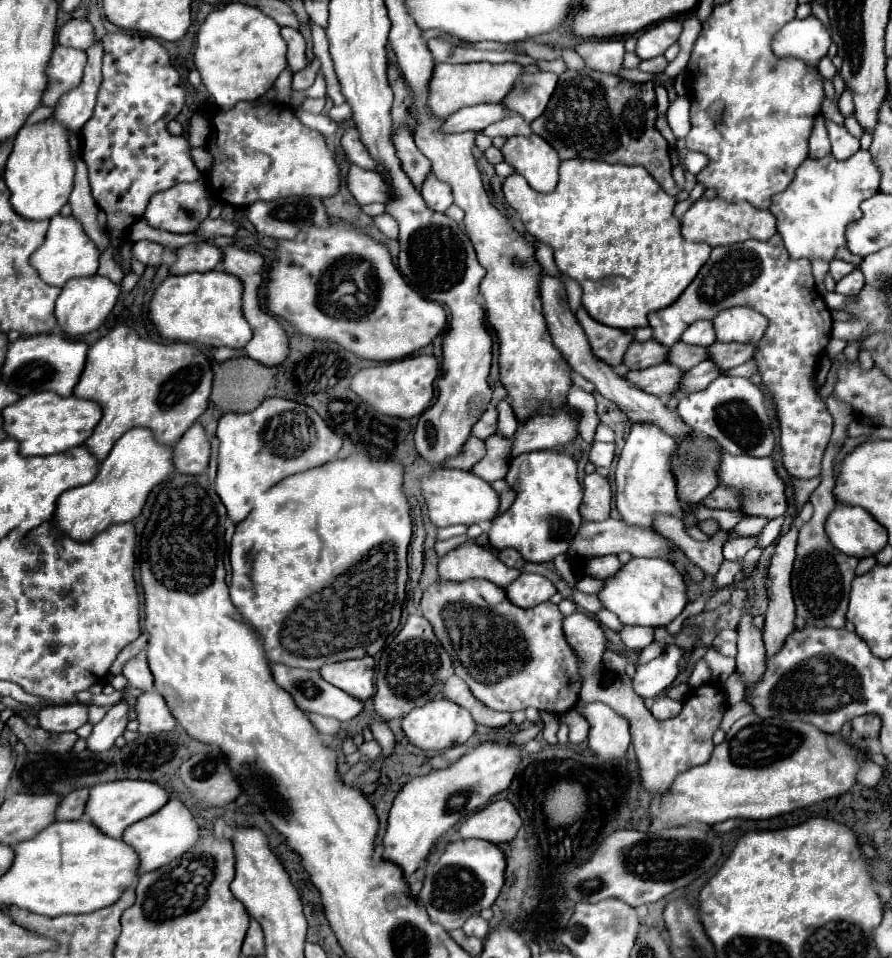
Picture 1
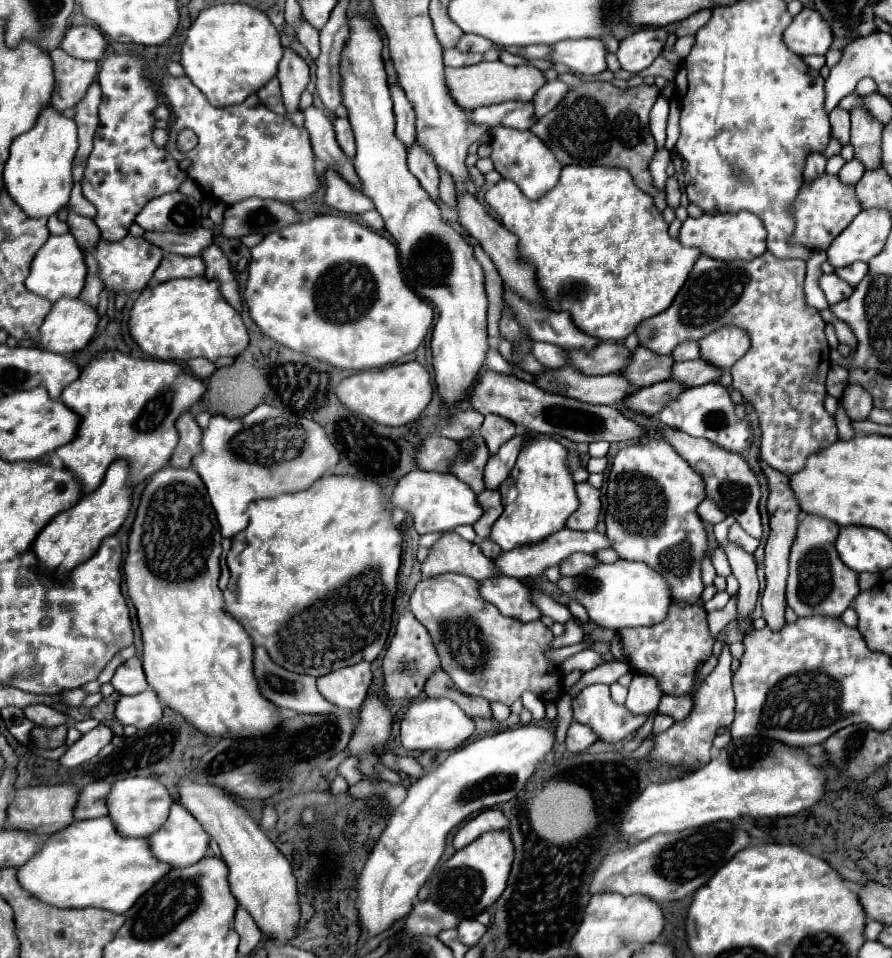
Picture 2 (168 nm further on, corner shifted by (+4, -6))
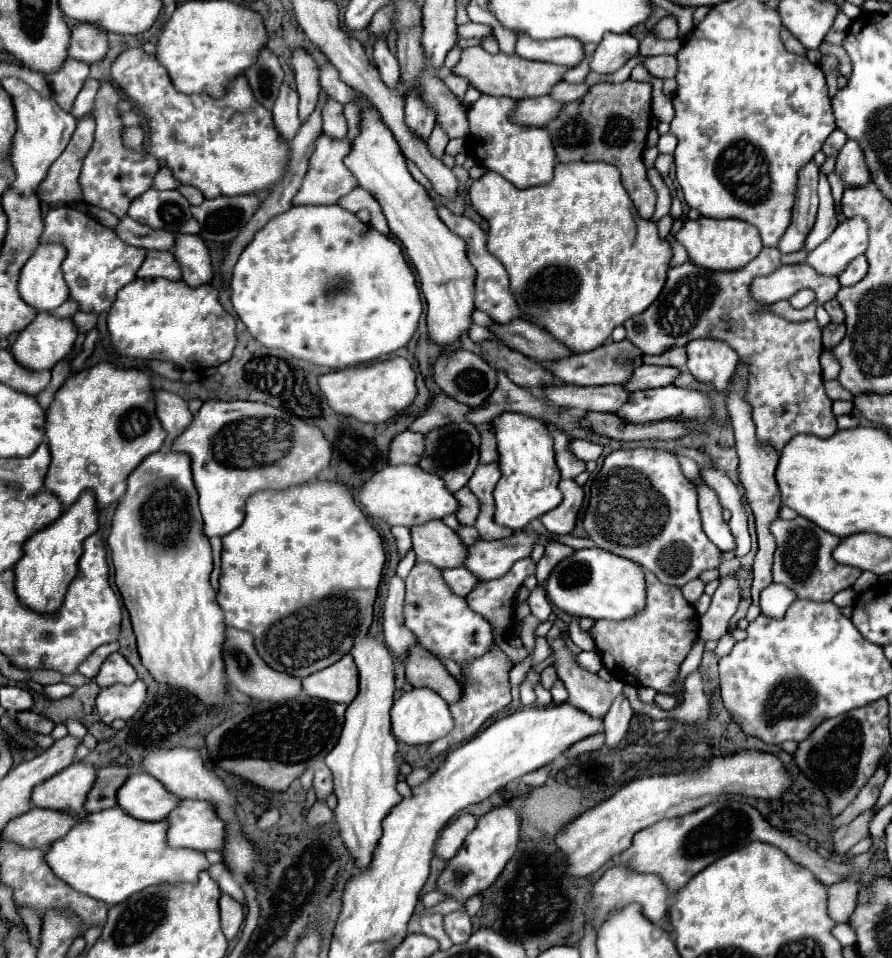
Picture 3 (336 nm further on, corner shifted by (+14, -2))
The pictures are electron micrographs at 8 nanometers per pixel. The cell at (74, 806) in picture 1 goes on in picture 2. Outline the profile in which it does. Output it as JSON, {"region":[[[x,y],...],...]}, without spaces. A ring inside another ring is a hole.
{"region":[[[100,780],[100,782],[92,782],[86,788],[80,790],[76,808],[74,808],[74,820],[88,820],[88,818],[100,818],[106,816],[106,804],[104,798],[110,792],[110,782]]]}

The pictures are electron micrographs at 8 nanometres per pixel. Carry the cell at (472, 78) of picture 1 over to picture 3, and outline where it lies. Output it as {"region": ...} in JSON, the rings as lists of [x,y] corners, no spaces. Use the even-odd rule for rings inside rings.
{"region":[[[472,46],[462,50],[462,58],[458,66],[452,70],[472,82],[474,88],[478,88],[484,94],[490,96],[508,96],[514,100],[522,98],[534,98],[534,96],[544,96],[550,94],[550,88],[554,88],[558,82],[562,82],[562,76],[570,68],[548,64],[548,62],[534,62],[534,60],[524,60],[516,54],[490,54],[482,46]]]}

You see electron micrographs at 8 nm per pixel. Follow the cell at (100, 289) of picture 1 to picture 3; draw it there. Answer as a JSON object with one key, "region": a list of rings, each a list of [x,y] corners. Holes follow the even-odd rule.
{"region":[[[40,312],[16,338],[16,342],[12,344],[10,352],[14,356],[14,360],[28,370],[52,370],[56,362],[60,362],[62,358],[66,358],[72,350],[74,350],[74,342],[76,342],[76,326],[72,320],[58,320],[54,316],[50,316],[48,312]]]}

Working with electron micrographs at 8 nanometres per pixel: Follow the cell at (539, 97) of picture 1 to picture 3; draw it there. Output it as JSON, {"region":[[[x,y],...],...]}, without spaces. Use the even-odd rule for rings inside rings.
{"region":[[[562,82],[562,84],[556,84],[552,88],[552,98],[554,100],[560,100],[560,102],[572,102],[572,100],[580,100],[580,96],[584,96],[586,92],[590,90],[588,84],[568,84],[568,82]]]}

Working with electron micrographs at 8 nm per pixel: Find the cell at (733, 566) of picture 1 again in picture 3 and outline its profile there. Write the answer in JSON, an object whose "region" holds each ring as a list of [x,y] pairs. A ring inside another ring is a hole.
{"region":[[[692,580],[692,582],[684,584],[684,588],[682,588],[682,594],[690,604],[694,604],[702,596],[702,592],[704,592],[704,582],[702,580]]]}

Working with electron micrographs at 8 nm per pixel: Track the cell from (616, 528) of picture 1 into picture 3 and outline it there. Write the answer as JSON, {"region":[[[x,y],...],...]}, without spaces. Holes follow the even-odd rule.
{"region":[[[516,532],[514,536],[496,542],[478,540],[476,544],[468,546],[468,558],[462,566],[480,582],[494,580],[504,576],[516,560],[530,556],[534,542],[546,544],[548,540],[536,532]]]}

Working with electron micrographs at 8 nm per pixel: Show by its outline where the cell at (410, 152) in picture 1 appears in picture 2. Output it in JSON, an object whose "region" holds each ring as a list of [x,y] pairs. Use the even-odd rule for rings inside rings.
{"region":[[[400,86],[390,88],[392,100],[394,100],[394,116],[396,116],[396,136],[398,140],[410,148],[416,142],[416,130],[414,130],[414,110],[408,98],[404,96],[404,90]]]}

